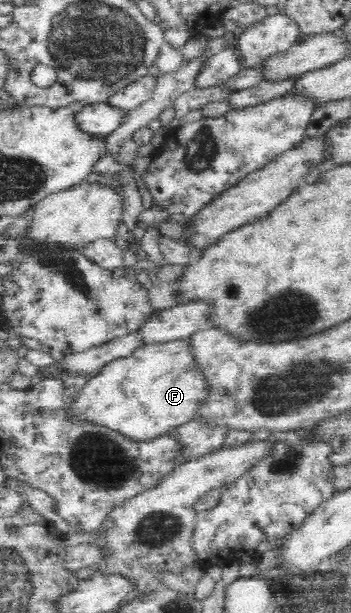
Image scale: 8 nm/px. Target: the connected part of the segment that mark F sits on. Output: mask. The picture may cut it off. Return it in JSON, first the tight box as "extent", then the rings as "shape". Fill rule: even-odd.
{"extent":[68,340,206,442],"shape":[[[174,340],[158,344],[148,344],[135,349],[128,356],[109,362],[100,372],[88,379],[84,388],[72,398],[68,404],[68,417],[80,423],[92,423],[120,433],[134,442],[142,442],[158,438],[192,421],[192,416],[200,407],[200,400],[206,396],[206,379],[194,363],[191,347],[187,341]]]}

